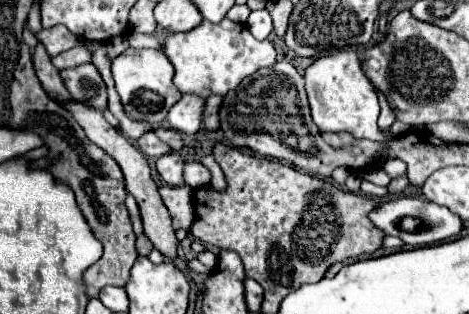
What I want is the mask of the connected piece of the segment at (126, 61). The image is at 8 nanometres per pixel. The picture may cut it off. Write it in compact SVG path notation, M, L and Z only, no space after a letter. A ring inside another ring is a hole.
M127 49L113 59L113 77L117 93L121 95L125 113L137 121L159 125L165 121L167 111L181 99L179 89L173 85L173 65L165 53L155 49Z

